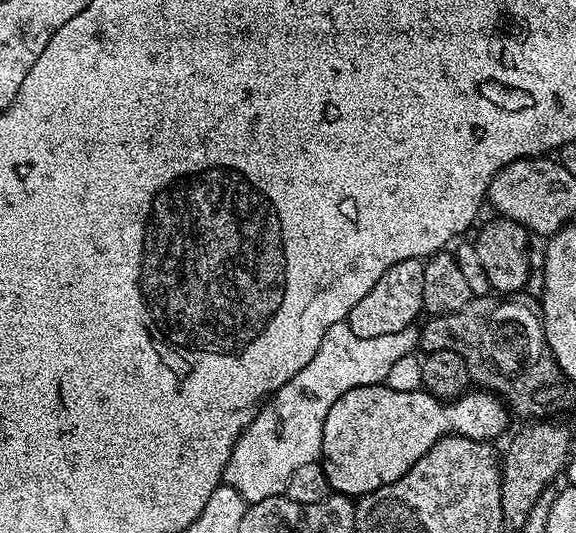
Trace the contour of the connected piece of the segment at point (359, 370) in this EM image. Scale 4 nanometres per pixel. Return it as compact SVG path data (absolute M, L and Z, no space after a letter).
M346 322L333 324L317 348L317 356L264 402L257 416L239 434L223 482L241 494L245 502L260 502L286 495L287 485L297 468L320 461L323 453L323 429L329 408L345 392L358 386L386 383L389 368L420 345L420 331L414 325L390 336L362 338L353 336Z

